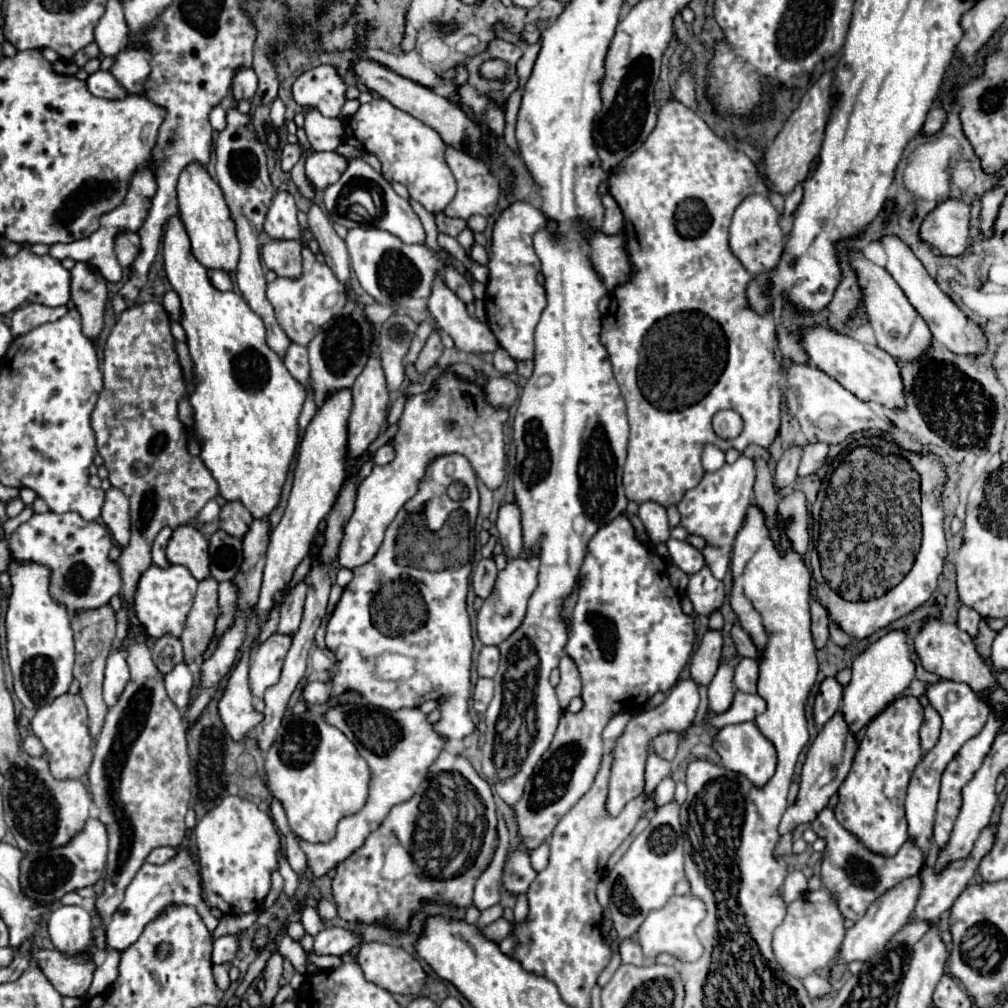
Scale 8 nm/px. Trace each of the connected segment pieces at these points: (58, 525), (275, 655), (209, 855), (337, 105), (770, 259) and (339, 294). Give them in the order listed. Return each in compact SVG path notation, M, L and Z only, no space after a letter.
M35 513L13 531L9 545L17 563L35 561L51 571L49 593L67 609L69 617L83 609L99 609L113 595L121 593L119 567L115 561L109 561L113 539L107 527L97 521L83 521L77 513Z
M275 631L263 641L251 655L249 663L249 687L255 697L263 697L265 689L279 681L287 649L291 647L291 635Z
M225 797L197 823L195 845L201 859L205 903L231 915L255 911L259 907L257 897L265 899L271 889L271 873L279 869L281 843L271 815L241 797Z
M331 65L305 71L293 85L293 97L303 107L315 107L325 117L337 117L345 103L347 85Z
M765 193L749 195L735 209L735 215L729 227L729 247L749 273L765 273L765 271L771 271L779 263L783 245L785 245L785 235L777 221L779 221L779 211L771 205Z
M303 247L303 251L307 251L307 271L303 271L297 279L277 277L275 281L267 283L267 299L273 305L275 317L287 337L293 343L309 345L309 341L315 337L315 333L319 333L323 323L327 323L333 313L337 313L347 303L347 293L335 273L331 273L325 263L319 263L309 247Z

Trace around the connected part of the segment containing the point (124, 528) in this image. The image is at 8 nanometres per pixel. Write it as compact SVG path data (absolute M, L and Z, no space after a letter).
M109 487L105 493L105 503L101 509L101 519L109 527L117 545L125 547L129 543L129 501L121 489Z

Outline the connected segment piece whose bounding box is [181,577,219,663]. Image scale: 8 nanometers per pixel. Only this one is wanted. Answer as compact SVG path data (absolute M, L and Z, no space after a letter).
M207 577L199 583L193 609L187 617L187 627L181 635L185 663L189 663L197 655L201 655L211 641L211 633L215 631L215 621L217 621L215 617L219 615L217 587L219 587L219 583L213 577Z

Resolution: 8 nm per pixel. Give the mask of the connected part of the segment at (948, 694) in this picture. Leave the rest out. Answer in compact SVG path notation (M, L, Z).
M939 681L927 689L929 703L937 709L937 713L943 719L941 735L939 735L939 741L935 743L935 747L931 751L927 751L925 757L921 759L921 763L915 767L913 777L909 781L907 797L905 797L905 815L907 815L907 823L909 823L907 833L909 833L909 839L915 841L915 845L919 845L927 865L933 865L937 859L937 853L939 853L939 847L933 841L933 819L935 819L935 805L937 805L937 795L939 795L941 773L947 767L947 763L955 757L955 753L961 749L961 745L967 739L975 737L987 723L991 705L987 701L983 701L983 695L989 695L989 693L991 693L989 689L973 691L967 683L955 683L955 681Z

